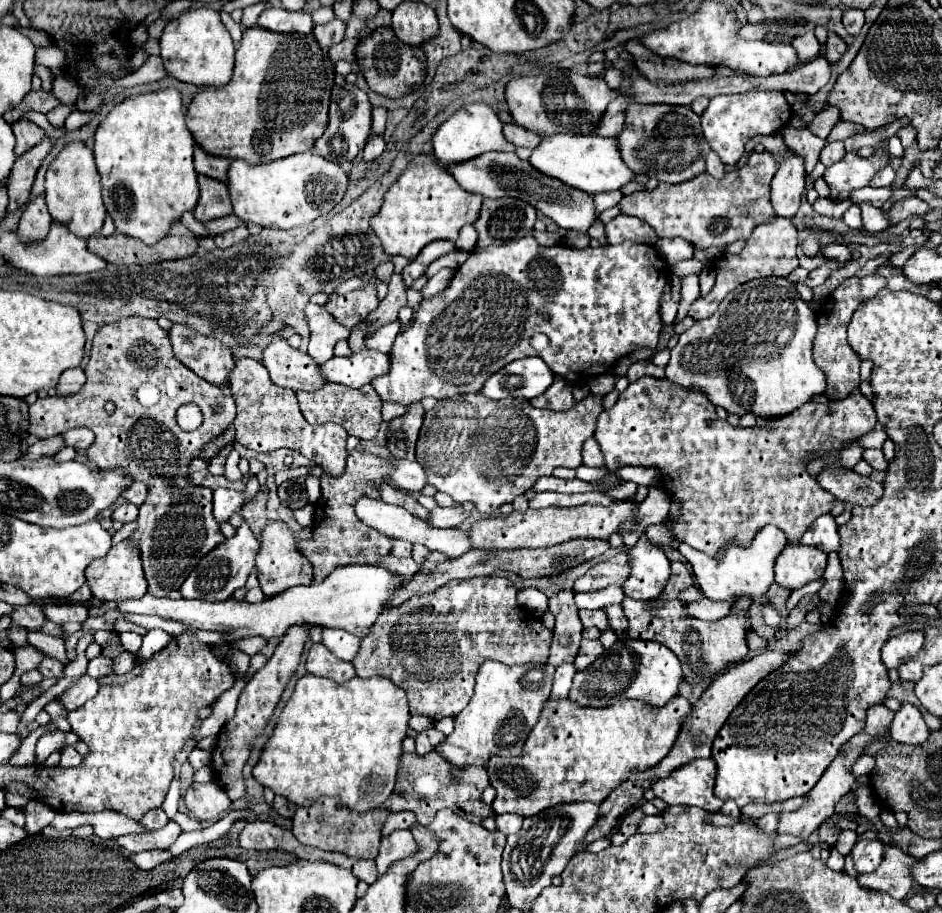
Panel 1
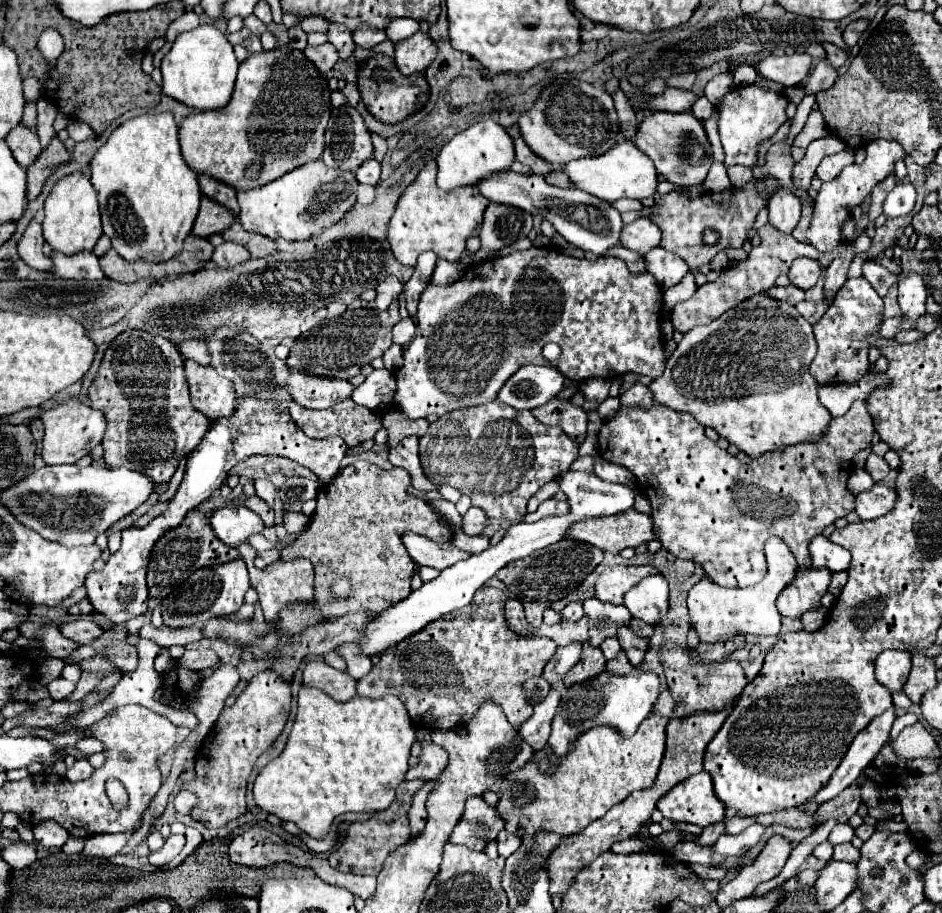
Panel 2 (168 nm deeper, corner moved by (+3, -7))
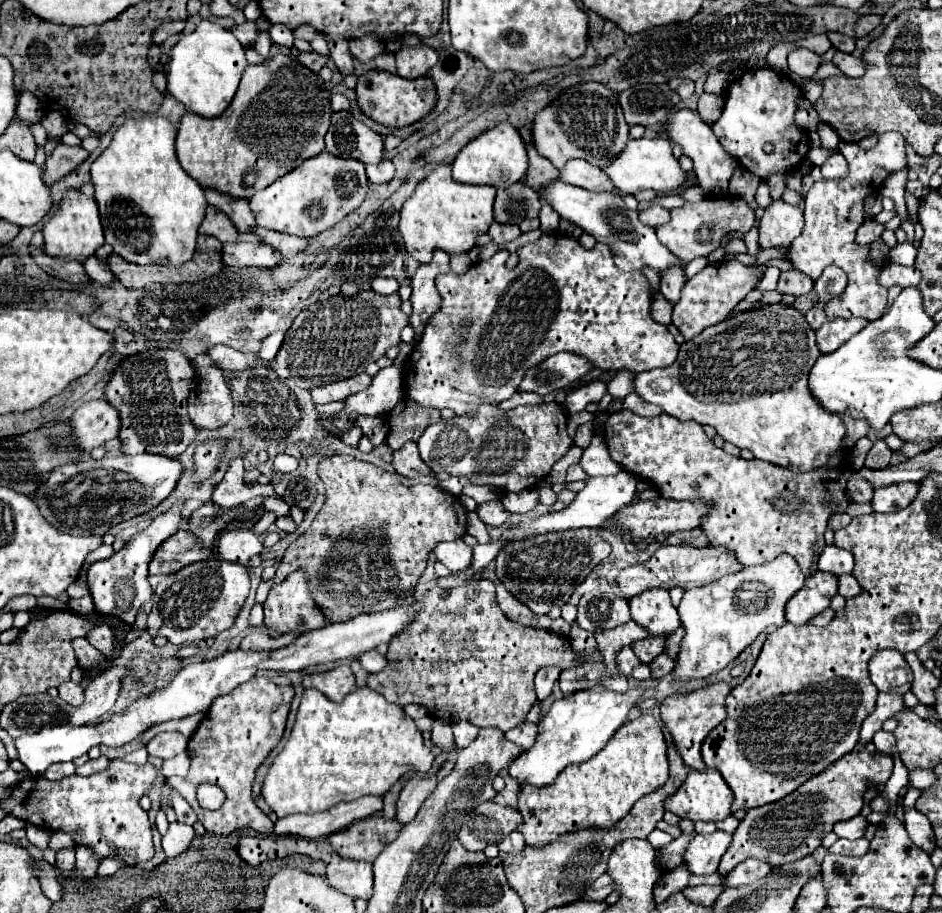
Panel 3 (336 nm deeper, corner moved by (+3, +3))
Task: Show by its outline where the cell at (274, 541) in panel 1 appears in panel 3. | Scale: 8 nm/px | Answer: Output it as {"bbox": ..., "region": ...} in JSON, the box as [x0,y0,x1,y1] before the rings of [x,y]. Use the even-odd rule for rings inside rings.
{"bbox":[264,570,326,634],"region":[[[302,570],[292,572],[282,584],[272,586],[268,600],[264,602],[264,626],[270,630],[276,630],[278,634],[288,634],[288,632],[308,632],[312,628],[326,626],[324,614],[318,610],[314,604],[310,590],[308,590],[308,580]]]}

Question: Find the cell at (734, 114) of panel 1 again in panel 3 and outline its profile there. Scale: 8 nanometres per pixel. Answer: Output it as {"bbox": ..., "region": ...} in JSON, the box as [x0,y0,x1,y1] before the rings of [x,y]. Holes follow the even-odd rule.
{"bbox":[712,68,810,180],"region":[[[770,68],[748,70],[728,88],[724,112],[712,130],[722,148],[758,178],[766,180],[772,174],[788,174],[802,164],[810,150],[806,132],[794,122],[800,96],[800,86],[794,84],[788,76],[782,76]],[[766,142],[772,142],[776,146],[772,154],[764,154],[762,146]]]}

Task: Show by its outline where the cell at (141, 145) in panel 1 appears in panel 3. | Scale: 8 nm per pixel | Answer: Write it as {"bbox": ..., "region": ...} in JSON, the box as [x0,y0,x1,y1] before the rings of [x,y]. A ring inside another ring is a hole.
{"bbox":[92,116,208,266],"region":[[[160,116],[142,120],[128,118],[116,130],[110,146],[92,162],[92,184],[96,190],[94,196],[100,208],[106,244],[110,244],[120,258],[126,258],[126,262],[144,266],[182,266],[196,250],[196,236],[208,202],[204,198],[202,186],[182,170],[174,152],[174,142],[176,126],[170,120]]]}

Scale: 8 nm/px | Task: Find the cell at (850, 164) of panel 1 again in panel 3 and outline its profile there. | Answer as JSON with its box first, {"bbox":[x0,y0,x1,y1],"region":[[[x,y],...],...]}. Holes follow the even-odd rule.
{"bbox":[790,132,906,320],"region":[[[886,132],[880,136],[878,144],[870,150],[860,148],[858,144],[840,142],[838,150],[850,164],[850,174],[842,180],[820,180],[814,182],[810,192],[804,198],[804,216],[806,226],[802,234],[790,246],[790,262],[810,278],[820,278],[826,266],[836,264],[848,276],[848,286],[842,294],[832,296],[824,304],[824,312],[828,320],[832,318],[866,318],[876,320],[884,314],[888,302],[888,290],[880,286],[880,266],[868,262],[870,246],[860,246],[854,242],[856,230],[864,222],[864,200],[866,196],[876,194],[884,180],[902,168],[906,168],[906,152],[904,138],[896,132]]]}

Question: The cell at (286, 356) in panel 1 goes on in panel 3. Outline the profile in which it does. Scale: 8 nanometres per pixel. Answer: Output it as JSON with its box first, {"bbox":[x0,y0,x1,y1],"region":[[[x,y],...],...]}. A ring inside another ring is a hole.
{"bbox":[310,374,372,404],"region":[[[358,374],[348,380],[340,380],[340,382],[328,384],[328,386],[314,388],[310,394],[312,394],[314,404],[326,404],[326,402],[336,402],[336,400],[346,400],[348,396],[352,396],[360,390],[366,390],[370,386],[370,382],[372,382],[370,374]]]}

